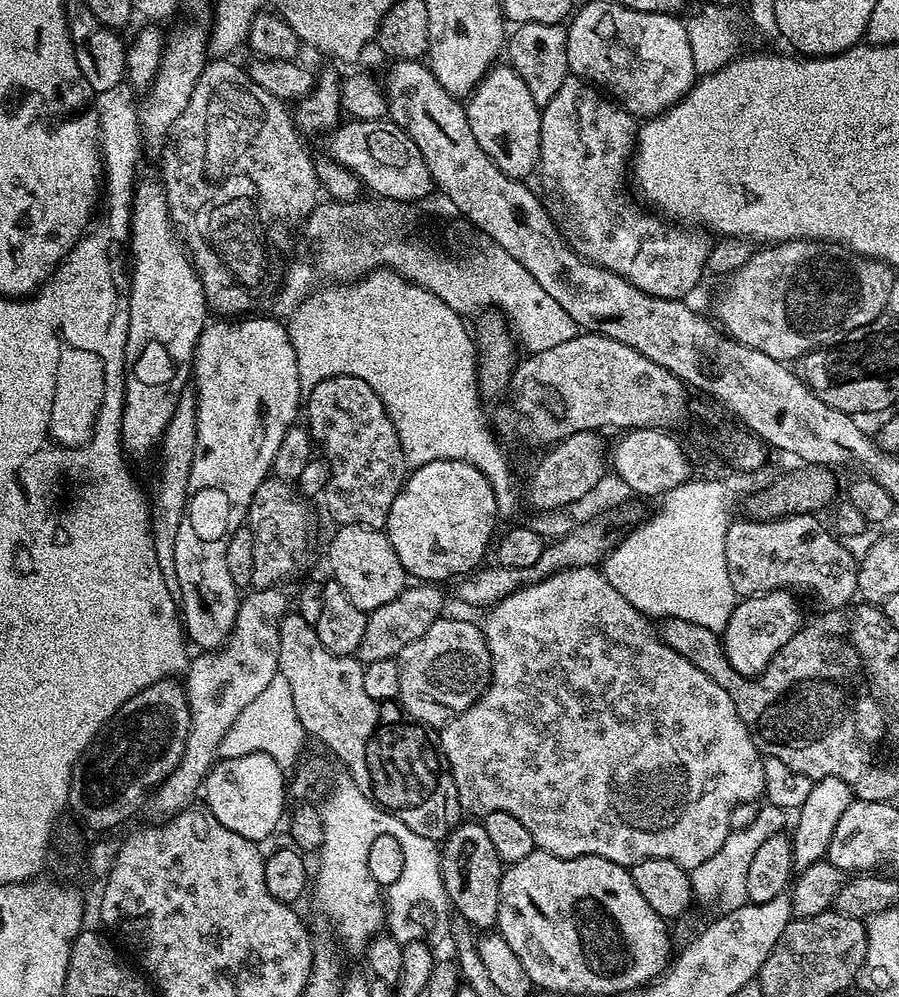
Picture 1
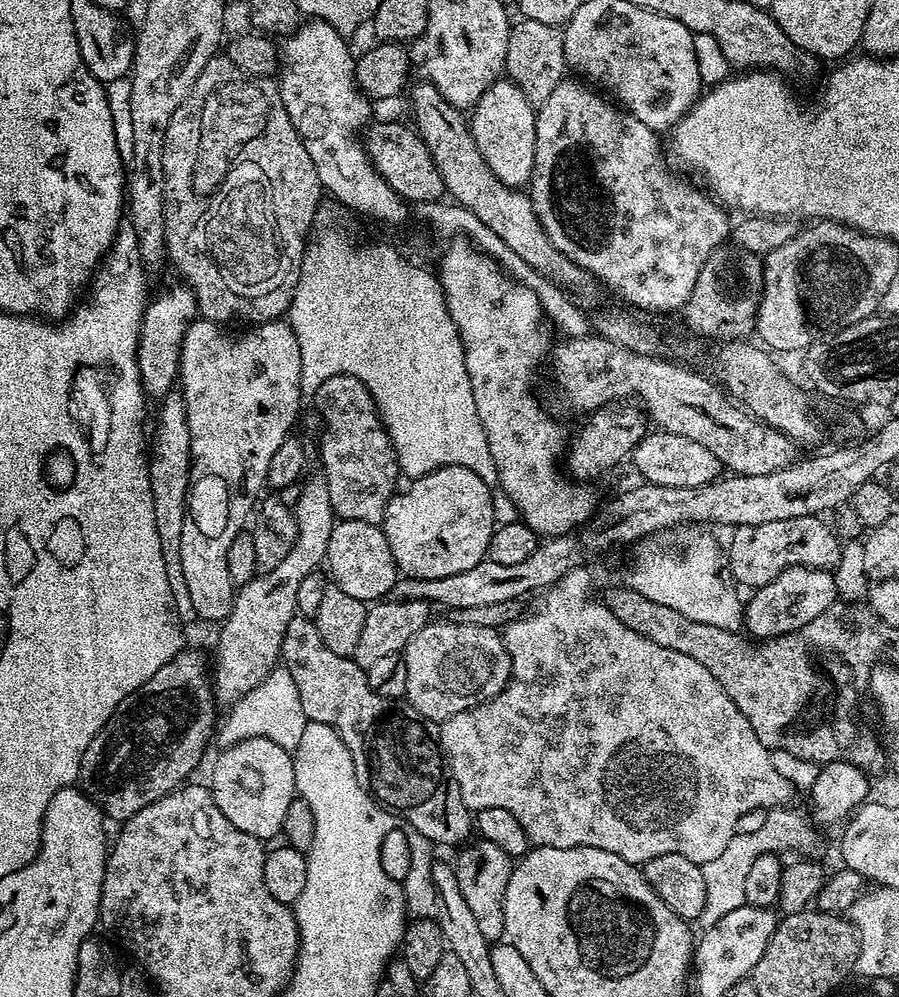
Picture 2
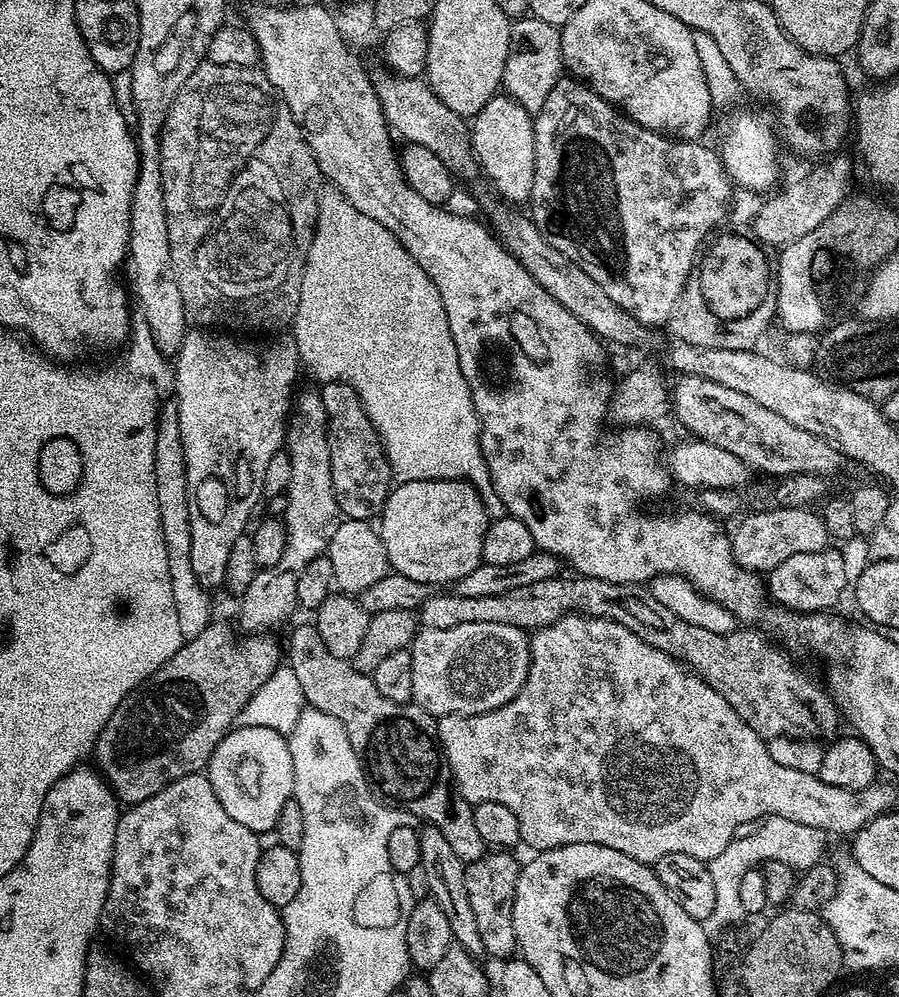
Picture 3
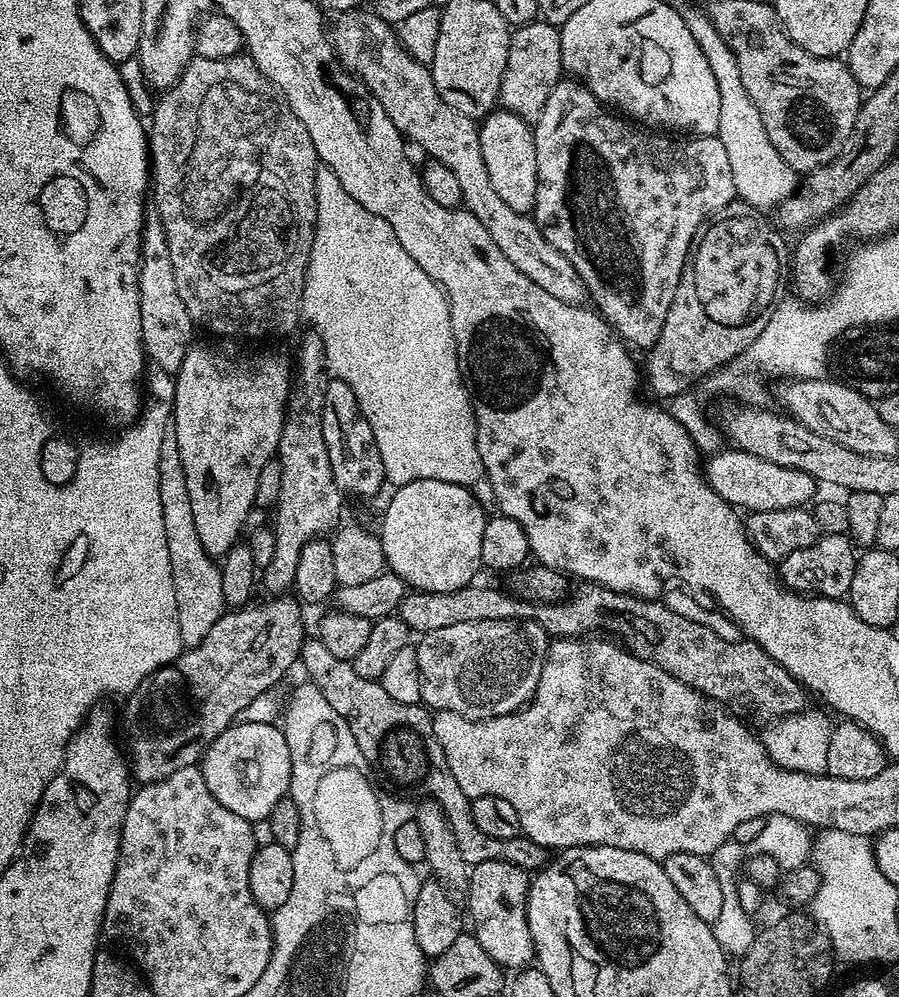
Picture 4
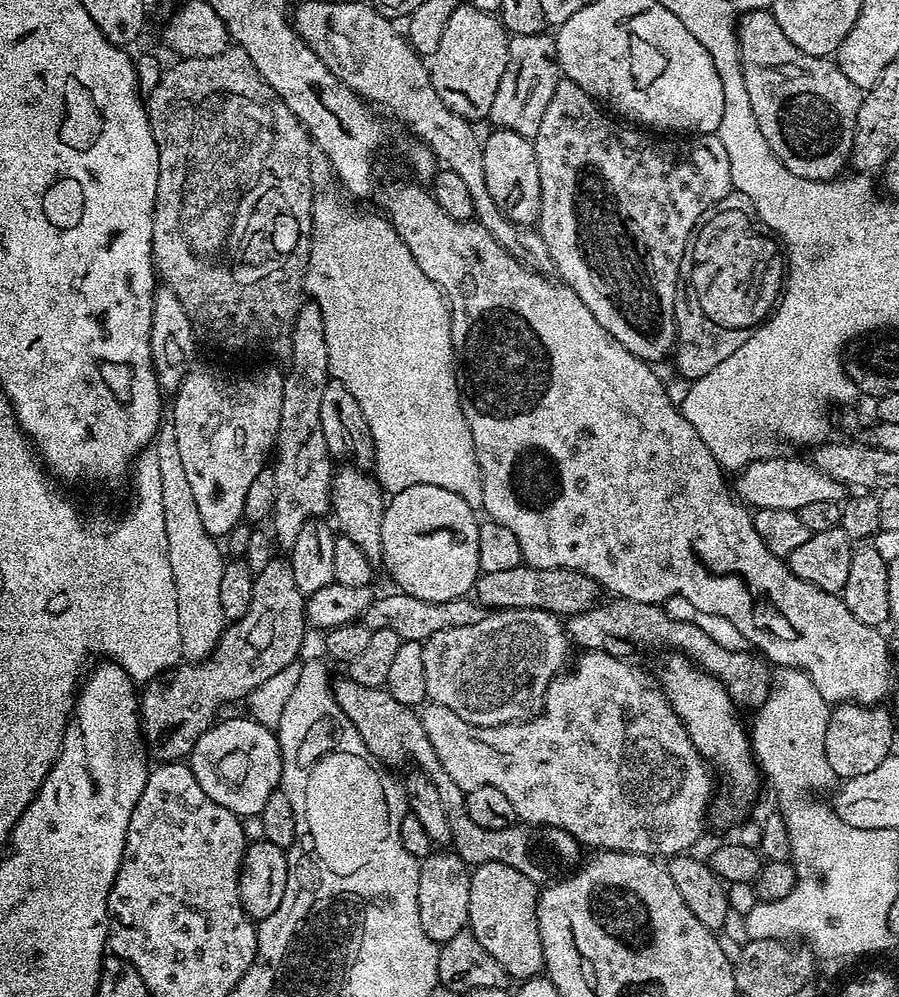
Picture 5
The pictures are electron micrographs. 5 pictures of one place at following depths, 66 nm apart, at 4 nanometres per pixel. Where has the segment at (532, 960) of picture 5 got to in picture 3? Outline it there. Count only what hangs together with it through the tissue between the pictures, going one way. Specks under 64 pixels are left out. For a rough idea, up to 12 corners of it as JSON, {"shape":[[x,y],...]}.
{"shape":[[488,850],[465,867],[487,955],[517,951],[512,929],[521,861]]}

